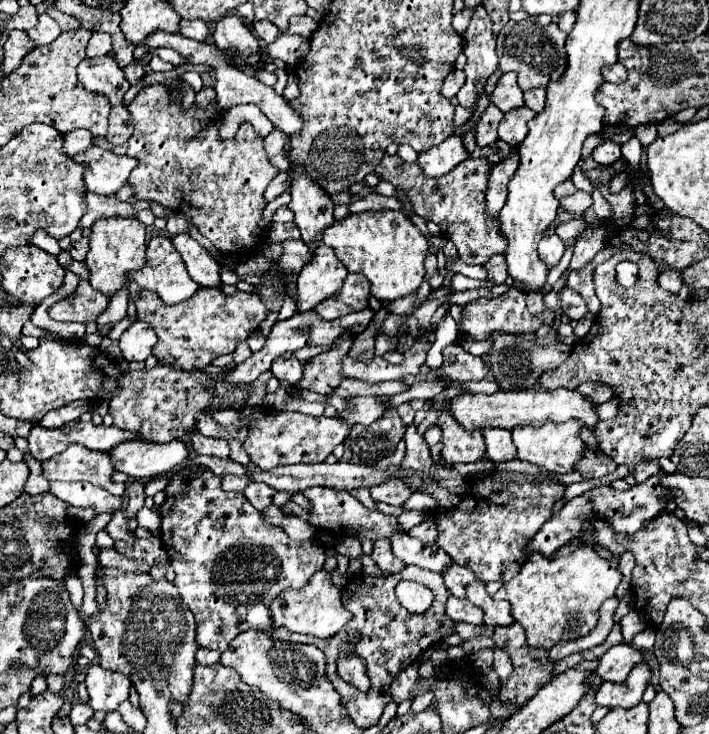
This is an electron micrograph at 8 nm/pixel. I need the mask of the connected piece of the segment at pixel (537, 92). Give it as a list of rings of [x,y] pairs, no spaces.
[[[535,87],[531,91],[525,91],[525,105],[529,109],[533,109],[535,113],[543,111],[543,107],[545,107],[545,89],[543,87]]]

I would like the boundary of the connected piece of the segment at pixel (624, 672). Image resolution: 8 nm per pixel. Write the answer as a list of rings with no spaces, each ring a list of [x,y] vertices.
[[[619,643],[619,645],[607,649],[597,659],[597,669],[595,671],[605,681],[621,683],[623,679],[627,679],[629,671],[641,661],[645,661],[645,655],[639,649],[635,649],[629,643]]]

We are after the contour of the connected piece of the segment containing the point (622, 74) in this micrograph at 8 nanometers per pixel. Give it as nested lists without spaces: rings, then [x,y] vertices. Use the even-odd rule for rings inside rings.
[[[615,63],[611,67],[603,67],[603,77],[609,83],[623,83],[627,81],[627,69],[621,63]]]

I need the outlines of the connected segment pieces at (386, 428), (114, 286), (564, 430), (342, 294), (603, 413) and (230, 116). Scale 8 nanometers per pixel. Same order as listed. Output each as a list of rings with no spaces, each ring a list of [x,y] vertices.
[[[397,409],[385,411],[383,417],[379,417],[375,423],[363,427],[355,425],[345,445],[345,455],[341,461],[347,463],[363,463],[373,465],[383,457],[389,457],[395,453],[395,425],[405,425],[397,413]]]
[[[111,217],[111,219],[99,219],[91,227],[91,247],[87,253],[87,269],[89,269],[89,283],[97,291],[103,291],[103,295],[113,297],[121,289],[127,287],[127,271],[139,271],[145,267],[145,251],[147,251],[147,233],[145,225],[137,219],[123,219],[123,217]]]
[[[575,419],[567,423],[545,423],[541,427],[515,427],[513,429],[513,443],[517,447],[517,459],[529,461],[533,465],[545,467],[551,473],[571,473],[575,471],[575,463],[583,457],[585,443],[581,439],[581,429]]]
[[[349,273],[343,283],[343,289],[331,299],[325,299],[323,303],[319,303],[315,311],[323,319],[337,319],[355,311],[363,311],[369,307],[369,297],[371,297],[369,291],[371,291],[371,283],[367,283],[363,275]]]
[[[611,399],[611,401],[603,403],[603,405],[597,405],[597,407],[595,407],[595,413],[597,413],[599,421],[603,421],[603,419],[611,419],[611,417],[617,413],[617,401]]]
[[[238,105],[223,113],[219,123],[219,137],[230,139],[234,137],[241,123],[249,121],[261,137],[267,137],[273,129],[273,123],[259,111],[255,105]]]

